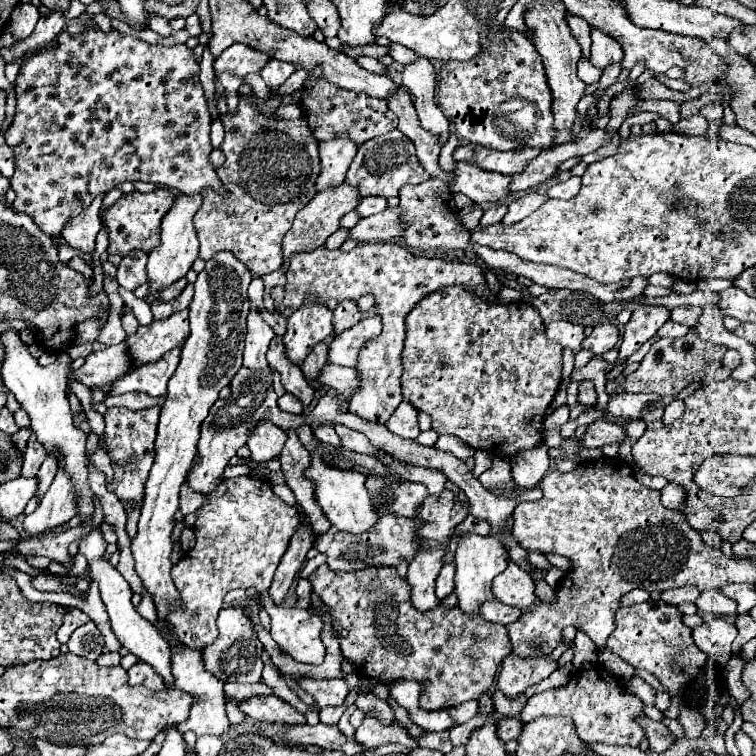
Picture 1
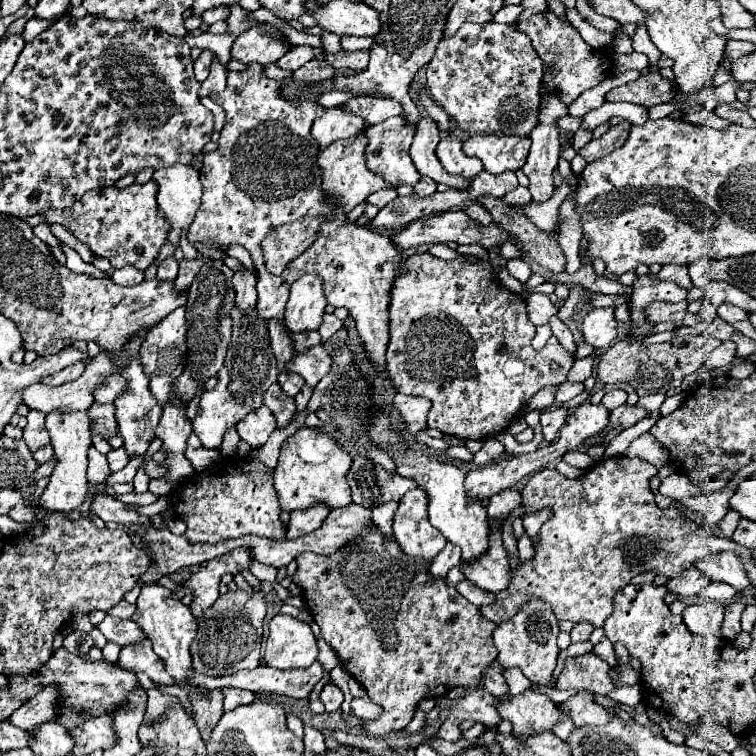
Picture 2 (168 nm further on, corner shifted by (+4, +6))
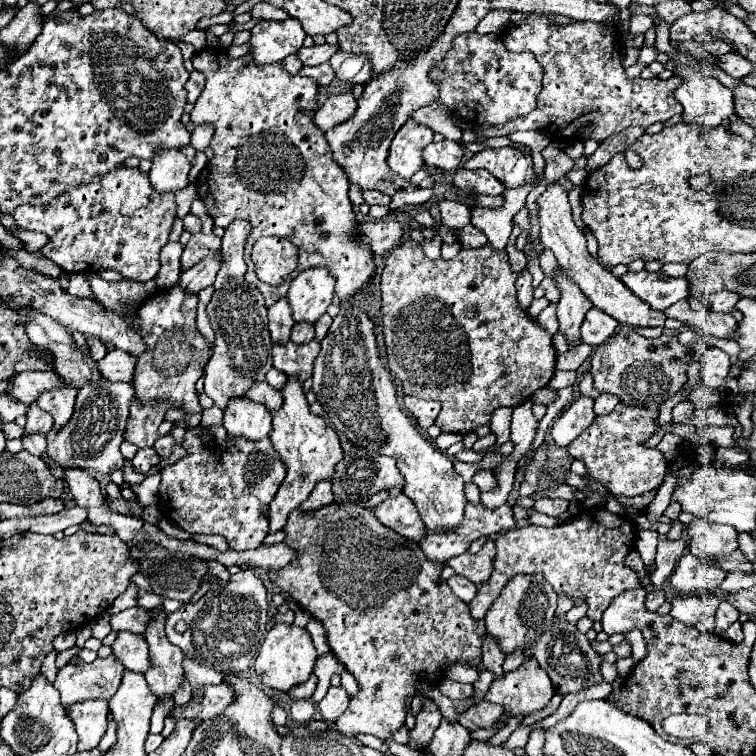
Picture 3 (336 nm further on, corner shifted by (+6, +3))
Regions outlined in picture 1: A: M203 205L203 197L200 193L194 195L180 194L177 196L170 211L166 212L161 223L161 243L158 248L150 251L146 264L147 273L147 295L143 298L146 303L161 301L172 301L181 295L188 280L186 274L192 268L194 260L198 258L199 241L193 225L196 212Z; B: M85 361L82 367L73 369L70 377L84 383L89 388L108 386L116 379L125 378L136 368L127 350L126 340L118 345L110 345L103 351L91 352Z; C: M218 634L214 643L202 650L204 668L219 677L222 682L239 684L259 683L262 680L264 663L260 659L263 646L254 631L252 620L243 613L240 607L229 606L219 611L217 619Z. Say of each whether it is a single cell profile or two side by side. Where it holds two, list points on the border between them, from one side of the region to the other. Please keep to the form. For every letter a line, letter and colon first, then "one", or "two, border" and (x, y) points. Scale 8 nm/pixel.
A: two, border (185, 276), (178, 278), (165, 288), (160, 293), (161, 299)
B: one
C: one

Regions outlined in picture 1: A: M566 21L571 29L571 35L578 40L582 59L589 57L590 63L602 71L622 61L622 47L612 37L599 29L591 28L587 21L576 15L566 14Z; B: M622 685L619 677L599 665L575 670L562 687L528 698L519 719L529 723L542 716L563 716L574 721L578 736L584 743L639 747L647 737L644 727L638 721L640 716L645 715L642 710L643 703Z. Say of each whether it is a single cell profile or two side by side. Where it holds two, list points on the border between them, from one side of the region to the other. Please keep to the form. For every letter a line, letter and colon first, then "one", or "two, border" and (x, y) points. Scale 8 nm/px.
A: two, border (591, 28), (589, 32), (589, 57)
B: one

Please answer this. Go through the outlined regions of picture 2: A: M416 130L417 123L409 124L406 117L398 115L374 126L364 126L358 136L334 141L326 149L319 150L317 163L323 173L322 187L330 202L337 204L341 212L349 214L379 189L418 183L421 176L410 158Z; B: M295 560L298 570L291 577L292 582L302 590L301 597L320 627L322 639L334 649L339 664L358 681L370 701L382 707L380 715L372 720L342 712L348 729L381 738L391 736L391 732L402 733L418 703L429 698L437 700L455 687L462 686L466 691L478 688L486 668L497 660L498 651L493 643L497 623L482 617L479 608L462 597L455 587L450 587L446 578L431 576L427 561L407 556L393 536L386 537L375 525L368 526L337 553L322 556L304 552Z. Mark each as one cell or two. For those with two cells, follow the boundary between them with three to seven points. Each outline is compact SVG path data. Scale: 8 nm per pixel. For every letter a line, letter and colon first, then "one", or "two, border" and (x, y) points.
A: two, border (369, 126), (366, 129), (366, 164), (393, 185)
B: one

